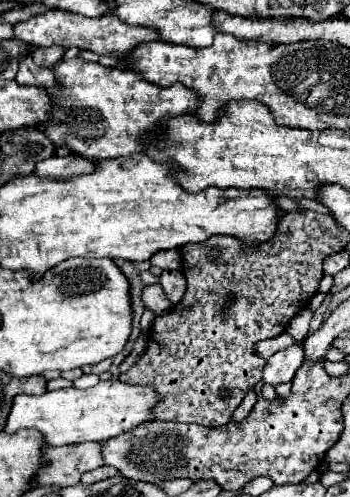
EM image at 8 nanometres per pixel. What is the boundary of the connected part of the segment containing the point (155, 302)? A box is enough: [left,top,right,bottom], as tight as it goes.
[143,285,171,315]

